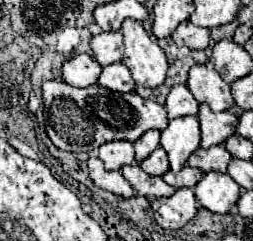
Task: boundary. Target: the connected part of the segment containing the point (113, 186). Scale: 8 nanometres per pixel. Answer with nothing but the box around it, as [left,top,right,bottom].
[87,157,133,197]

